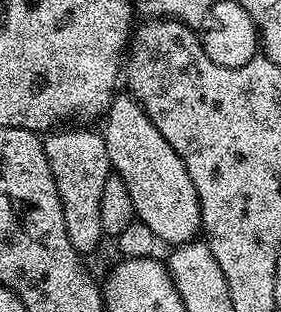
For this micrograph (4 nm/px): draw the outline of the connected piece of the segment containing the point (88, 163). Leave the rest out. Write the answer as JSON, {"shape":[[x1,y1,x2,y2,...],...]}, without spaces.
{"shape":[[65,126,53,130,44,137,45,153,51,166,51,174,55,178,55,186,59,190,59,202,63,206,63,223,67,225,67,238,71,238,71,246,82,254,93,252,103,241,103,222,99,222,99,201,103,199,103,186,111,175,105,137,100,131,92,132,89,126]]}

